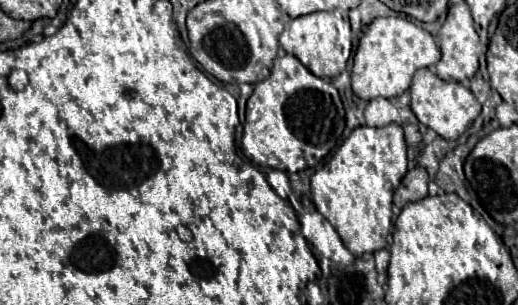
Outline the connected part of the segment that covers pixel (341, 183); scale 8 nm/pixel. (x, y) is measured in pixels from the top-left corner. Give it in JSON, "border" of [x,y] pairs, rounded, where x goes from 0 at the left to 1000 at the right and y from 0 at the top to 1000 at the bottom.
{"border":[[[757,400],[737,420],[691,413],[664,459],[664,472],[649,492],[649,505],[598,584],[602,656],[606,656],[610,689],[645,741],[664,807],[683,839],[718,833],[730,813],[745,813],[745,767],[749,767],[745,754],[757,715],[757,630],[761,630],[761,610],[768,610],[776,577],[784,570],[784,538],[788,538],[784,459],[780,459],[780,433],[772,407]]]}

